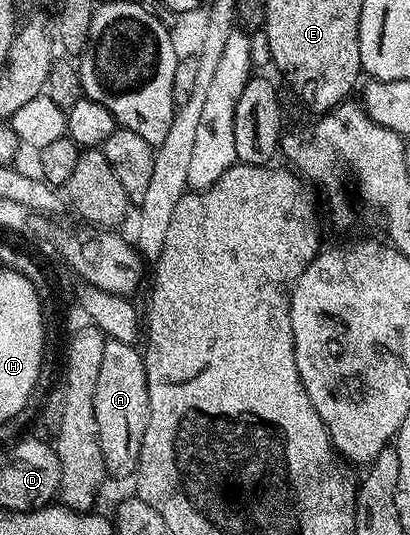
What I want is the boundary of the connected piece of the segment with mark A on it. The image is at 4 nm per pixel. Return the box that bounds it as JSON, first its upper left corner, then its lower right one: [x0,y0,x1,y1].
[93,341,149,477]

